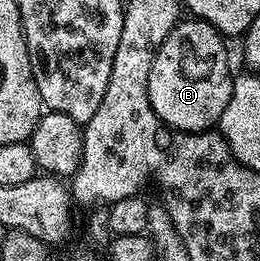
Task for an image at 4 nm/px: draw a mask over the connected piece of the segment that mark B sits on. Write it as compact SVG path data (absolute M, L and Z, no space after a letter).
M182 19L163 39L147 79L149 102L157 120L181 133L203 133L220 122L233 90L234 70L229 70L226 38L211 23Z

